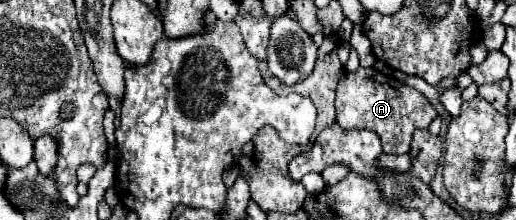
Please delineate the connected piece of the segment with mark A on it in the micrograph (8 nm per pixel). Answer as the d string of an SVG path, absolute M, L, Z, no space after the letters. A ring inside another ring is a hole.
M357 68L355 72L345 72L337 86L335 98L337 124L345 130L369 128L377 132L385 154L407 154L411 148L411 138L417 128L429 128L429 124L439 116L431 102L417 92L413 86L399 82L397 78L385 76L375 68Z

